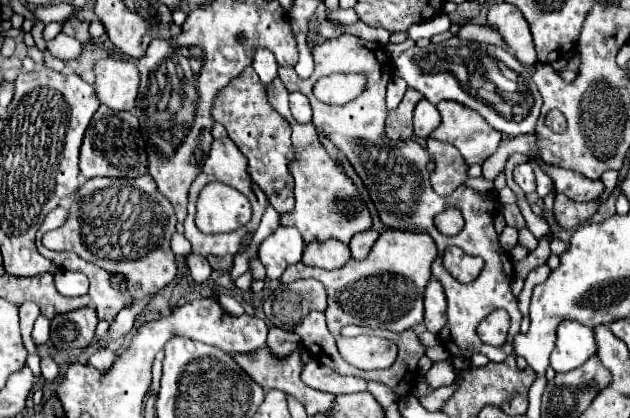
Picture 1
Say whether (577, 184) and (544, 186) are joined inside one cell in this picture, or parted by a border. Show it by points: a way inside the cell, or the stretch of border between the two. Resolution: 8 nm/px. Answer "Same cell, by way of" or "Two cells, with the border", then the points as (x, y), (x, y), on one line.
Two cells, with the border (533, 160), (539, 166), (539, 168), (541, 168), (541, 170), (546, 175), (548, 175), (550, 179), (552, 179), (554, 188)

